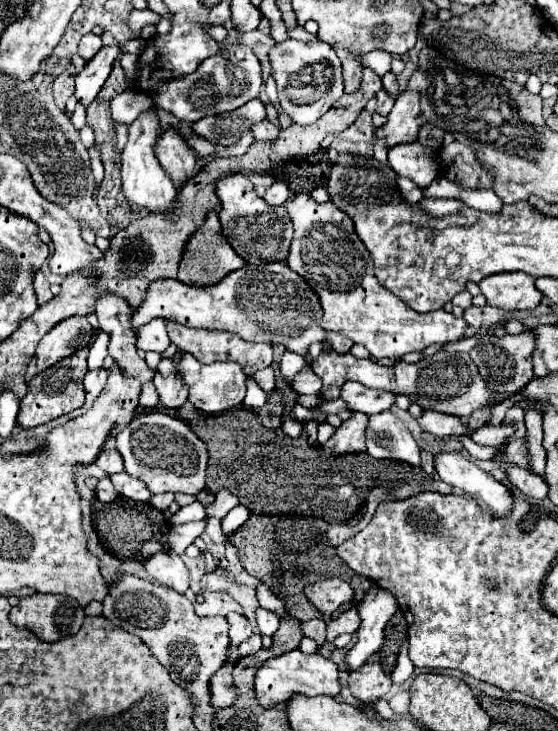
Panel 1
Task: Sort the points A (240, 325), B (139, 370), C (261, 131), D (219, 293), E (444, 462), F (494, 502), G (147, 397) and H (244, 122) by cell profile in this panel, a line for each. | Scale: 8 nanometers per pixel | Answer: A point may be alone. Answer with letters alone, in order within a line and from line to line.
A D
B
C
E F
G
H

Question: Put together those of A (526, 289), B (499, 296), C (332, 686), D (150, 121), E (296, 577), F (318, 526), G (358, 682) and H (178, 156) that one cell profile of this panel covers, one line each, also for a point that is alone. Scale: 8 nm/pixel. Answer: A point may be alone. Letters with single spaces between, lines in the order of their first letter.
A B
C
D
E F
G
H

